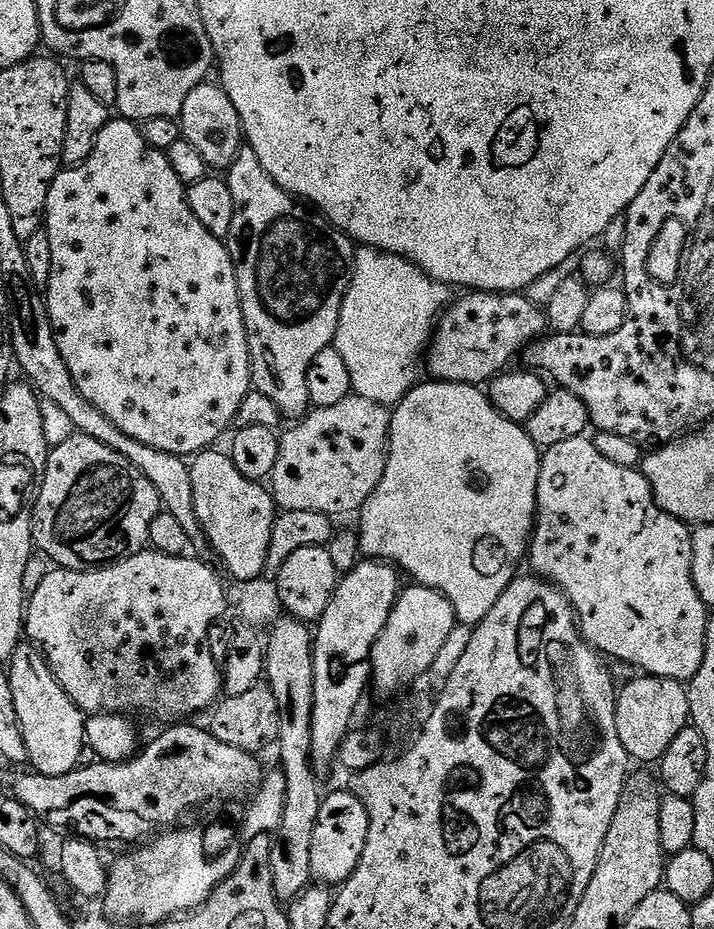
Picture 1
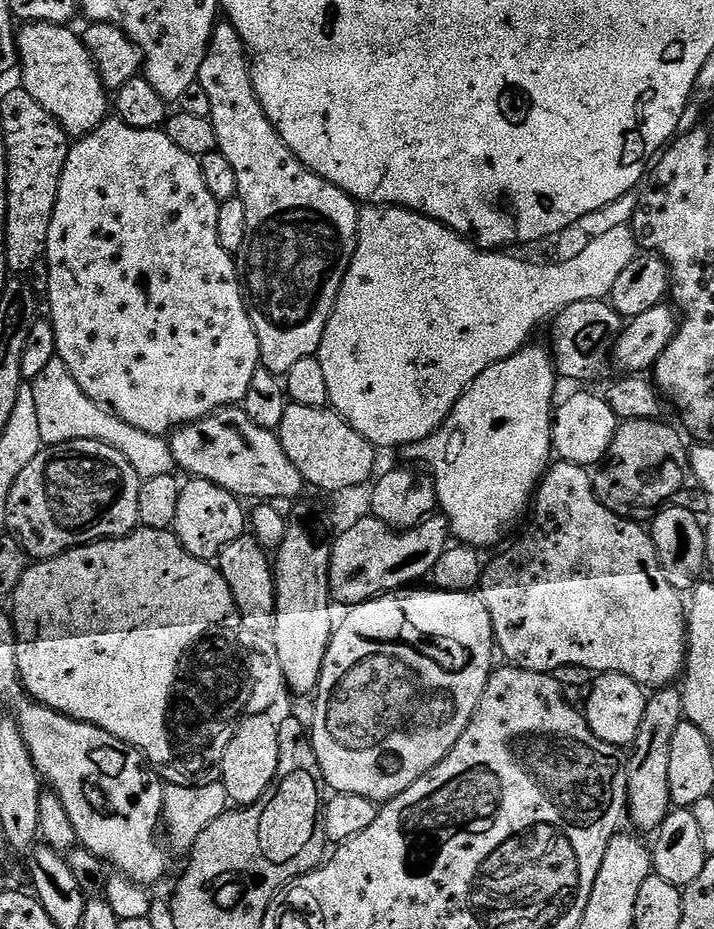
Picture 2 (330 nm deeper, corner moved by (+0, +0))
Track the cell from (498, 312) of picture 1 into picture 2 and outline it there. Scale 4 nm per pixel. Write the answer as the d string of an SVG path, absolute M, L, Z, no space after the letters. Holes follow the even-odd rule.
M604 300L590 302L574 302L566 311L555 317L552 328L552 344L550 350L554 355L559 371L564 372L572 380L592 380L613 359L616 340L626 325L611 303Z

